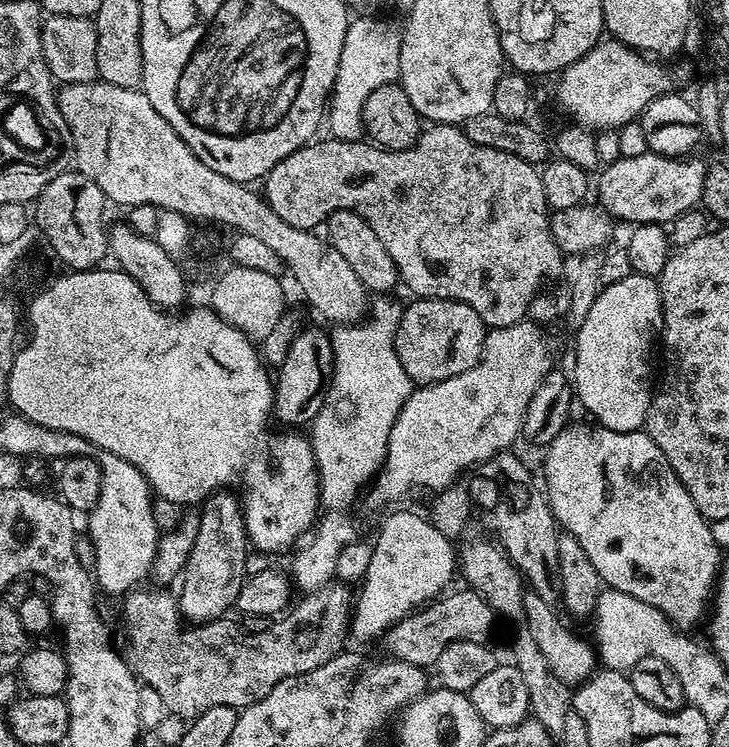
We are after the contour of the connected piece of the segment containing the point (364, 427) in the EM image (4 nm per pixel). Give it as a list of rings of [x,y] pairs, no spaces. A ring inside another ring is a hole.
[[[380,294],[371,301],[370,318],[355,324],[341,324],[331,329],[332,375],[324,405],[310,421],[310,443],[316,459],[316,471],[320,474],[320,503],[329,513],[340,514],[356,500],[360,491],[373,483],[380,469],[385,467],[390,430],[410,394],[414,390],[412,379],[406,374],[396,353],[396,331],[402,304],[391,300],[392,296]]]

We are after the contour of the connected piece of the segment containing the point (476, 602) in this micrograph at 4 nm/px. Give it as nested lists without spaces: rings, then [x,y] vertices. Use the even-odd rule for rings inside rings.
[[[463,591],[456,592],[453,596],[441,595],[425,604],[423,608],[404,616],[384,633],[382,643],[388,651],[385,653],[393,660],[410,662],[414,666],[428,670],[435,665],[446,646],[458,644],[462,640],[484,642],[492,632],[492,623],[497,623],[498,617],[480,593]]]

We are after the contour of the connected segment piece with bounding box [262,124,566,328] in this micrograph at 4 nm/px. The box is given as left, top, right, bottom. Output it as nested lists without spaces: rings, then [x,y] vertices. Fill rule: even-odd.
[[[436,124],[425,127],[421,131],[420,137],[412,145],[406,150],[398,150],[397,152],[388,152],[384,148],[376,147],[371,142],[365,142],[363,139],[327,139],[309,142],[303,148],[294,150],[294,154],[282,158],[276,163],[268,171],[267,176],[263,177],[262,195],[264,199],[272,207],[274,214],[278,214],[278,218],[282,218],[282,222],[286,222],[295,228],[307,228],[309,230],[319,229],[328,216],[336,211],[351,209],[354,206],[355,213],[369,224],[372,231],[378,234],[379,241],[386,246],[387,253],[390,254],[394,260],[394,266],[397,267],[399,283],[403,287],[408,287],[413,292],[411,294],[413,297],[425,300],[457,300],[466,306],[470,306],[470,310],[474,310],[474,314],[478,314],[478,318],[482,318],[482,322],[488,328],[501,328],[502,326],[517,324],[519,320],[525,319],[531,300],[542,292],[545,287],[543,284],[547,280],[556,280],[563,274],[566,256],[565,253],[561,252],[552,236],[550,209],[546,202],[546,194],[542,194],[542,178],[537,165],[528,164],[514,154],[506,154],[502,150],[494,150],[490,146],[478,146],[474,142],[470,142],[467,131],[463,127],[451,124]]]

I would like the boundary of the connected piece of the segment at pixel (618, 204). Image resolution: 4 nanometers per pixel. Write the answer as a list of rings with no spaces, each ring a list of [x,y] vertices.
[[[651,151],[638,158],[621,156],[599,173],[601,174],[599,207],[617,221],[629,220],[629,225],[632,226],[667,225],[677,220],[682,213],[691,212],[700,204],[704,180],[708,176],[709,165],[692,159],[660,156]]]

